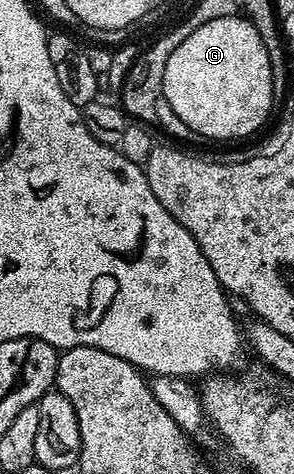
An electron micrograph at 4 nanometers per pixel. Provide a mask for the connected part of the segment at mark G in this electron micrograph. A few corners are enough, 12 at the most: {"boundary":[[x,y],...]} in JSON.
{"boundary":[[243,16],[178,42],[163,103],[205,141],[240,140],[274,99]]}

